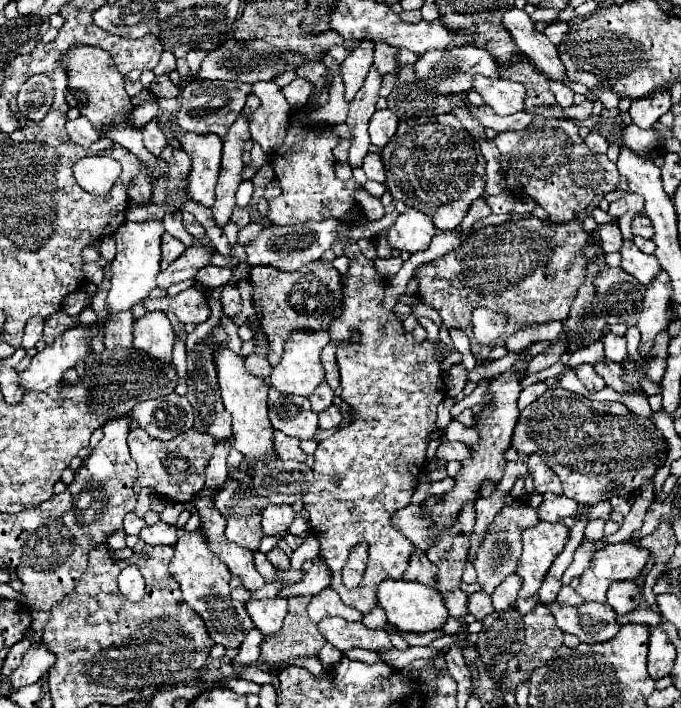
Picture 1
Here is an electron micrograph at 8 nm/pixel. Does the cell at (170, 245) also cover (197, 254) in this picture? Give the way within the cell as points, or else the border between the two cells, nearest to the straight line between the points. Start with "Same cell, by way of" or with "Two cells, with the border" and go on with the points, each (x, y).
Two cells, with the border (161, 270), (167, 269), (168, 265), (176, 261), (176, 259), (178, 259), (178, 257), (180, 257), (180, 255), (182, 255), (182, 253), (187, 249)

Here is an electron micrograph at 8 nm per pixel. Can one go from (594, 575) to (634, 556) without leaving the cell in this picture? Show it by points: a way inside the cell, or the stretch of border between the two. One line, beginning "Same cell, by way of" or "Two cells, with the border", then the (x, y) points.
Same cell, by way of (601, 569)

